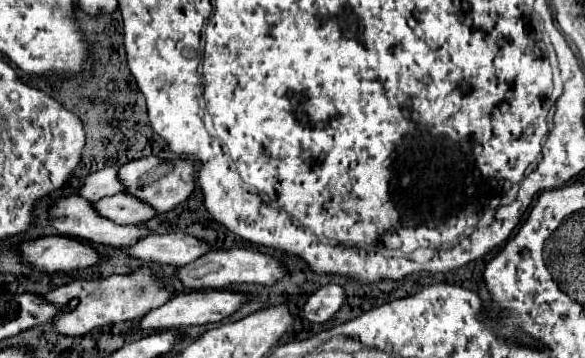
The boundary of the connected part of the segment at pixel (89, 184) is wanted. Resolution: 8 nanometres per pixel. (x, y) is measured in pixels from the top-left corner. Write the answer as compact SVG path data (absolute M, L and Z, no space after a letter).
M106 167L102 171L88 175L84 179L84 185L76 193L86 201L96 203L106 195L116 195L122 191L124 191L124 185L118 181L118 167Z

